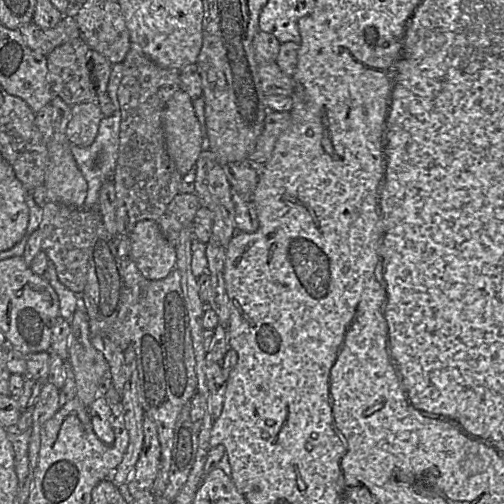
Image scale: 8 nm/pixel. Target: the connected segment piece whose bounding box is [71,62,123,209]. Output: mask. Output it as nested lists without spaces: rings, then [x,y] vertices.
[[[123,62],[114,64],[108,83],[106,94],[110,97],[115,112],[110,117],[104,117],[99,125],[97,136],[94,142],[88,147],[79,147],[71,145],[72,155],[77,163],[77,166],[81,170],[85,180],[88,184],[87,196],[84,202],[84,207],[81,209],[96,209],[98,208],[99,191],[102,185],[109,180],[114,180],[114,174],[116,171],[118,161],[118,149],[119,149],[119,135],[121,124],[121,110],[118,101],[117,92],[123,77]]]

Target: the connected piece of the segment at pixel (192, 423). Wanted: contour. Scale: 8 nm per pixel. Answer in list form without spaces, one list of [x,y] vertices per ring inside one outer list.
[[[198,391],[182,408],[174,429],[168,483],[161,498],[174,502],[187,482],[196,460],[199,435],[207,410],[208,400],[205,402]]]

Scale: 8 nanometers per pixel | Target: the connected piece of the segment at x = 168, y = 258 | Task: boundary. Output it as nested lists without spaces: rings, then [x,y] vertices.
[[[141,220],[130,234],[134,262],[148,280],[167,277],[176,268],[176,249],[163,235],[158,222]]]

